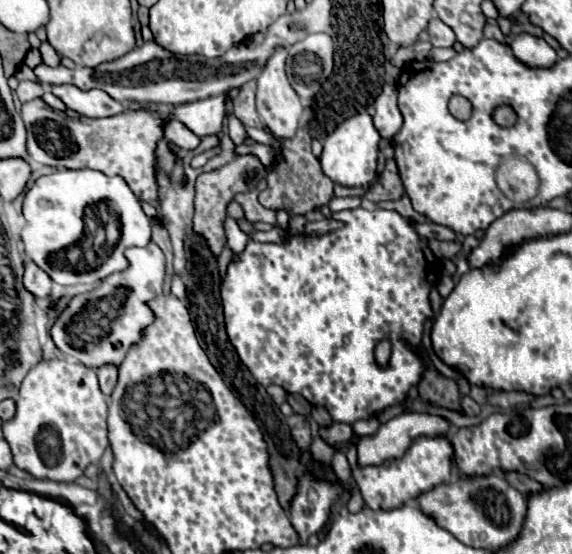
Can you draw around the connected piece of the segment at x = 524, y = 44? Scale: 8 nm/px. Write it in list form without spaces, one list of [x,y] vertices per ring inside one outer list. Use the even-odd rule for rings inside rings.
[[[520,33],[510,43],[514,55],[530,67],[552,67],[556,63],[556,51],[542,39],[528,33]]]

